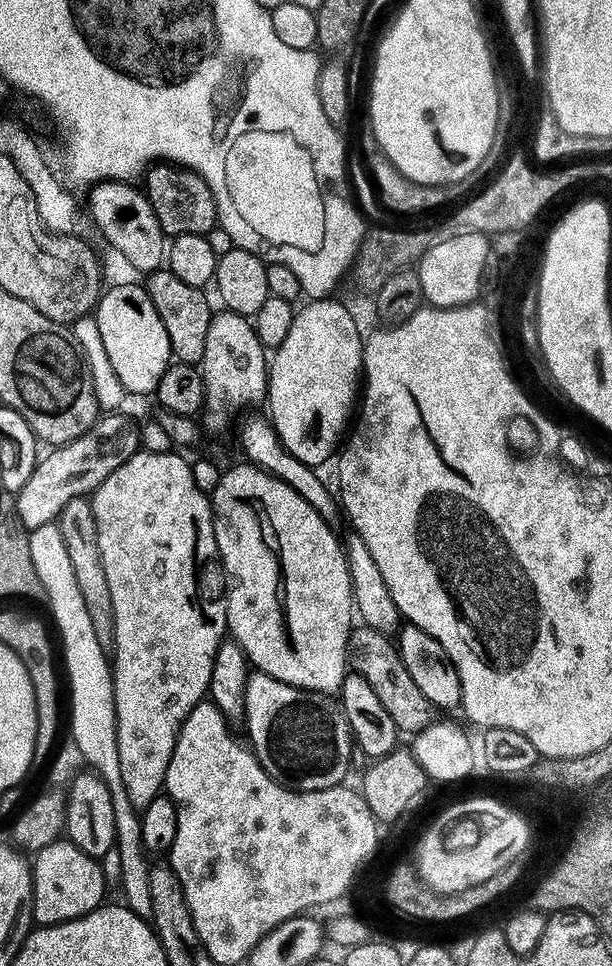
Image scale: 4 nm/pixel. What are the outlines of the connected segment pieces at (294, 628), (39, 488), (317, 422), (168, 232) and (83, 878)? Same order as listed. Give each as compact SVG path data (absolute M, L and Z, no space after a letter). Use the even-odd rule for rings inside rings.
M239 462L233 466L229 472L225 471L221 475L217 488L210 495L212 512L215 516L213 522L214 534L217 538L217 550L220 552L220 563L223 564L224 575L230 581L227 589L228 620L227 631L231 639L242 646L242 650L248 655L248 663L253 669L270 674L290 686L305 688L307 692L321 692L324 696L332 696L339 693L346 673L349 671L349 636L354 629L354 601L352 599L352 579L348 573L348 558L345 549L336 541L337 533L332 529L322 517L286 482L282 482L276 476L271 476L264 472L255 464ZM316 571L320 571L320 580L324 585L319 588L316 585Z
M104 414L72 442L47 451L50 453L37 464L16 494L16 511L25 527L34 529L53 523L72 498L92 495L116 468L139 451L139 429L120 414Z
M316 298L297 311L285 341L271 357L268 420L284 449L304 465L321 467L337 451L358 394L362 348L362 333L349 310L336 298Z
M156 162L147 169L147 180L146 195L156 209L156 217L160 219L165 237L175 238L180 235L206 237L212 228L217 227L214 194L197 172L184 168L181 164Z
M57 838L46 845L41 852L35 853L30 864L32 869L31 919L40 926L61 924L101 907L105 897L103 898L104 872L100 869L100 864L101 861L97 857L87 856L78 845L67 838Z

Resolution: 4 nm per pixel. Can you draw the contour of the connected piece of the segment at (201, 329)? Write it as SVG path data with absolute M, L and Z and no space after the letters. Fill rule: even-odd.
M169 268L156 269L155 272L149 273L145 280L147 281L144 282L144 287L166 328L173 359L181 364L199 365L205 350L209 322L213 316L203 289L186 284Z

